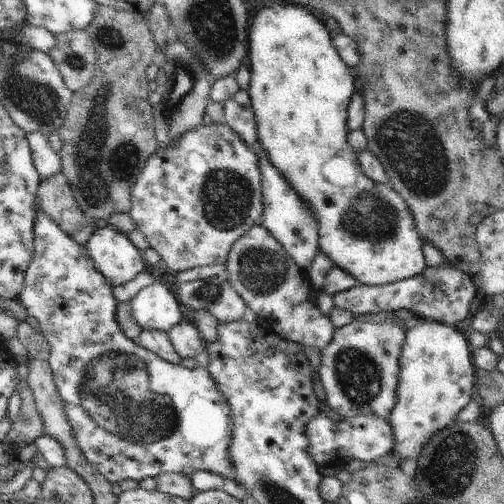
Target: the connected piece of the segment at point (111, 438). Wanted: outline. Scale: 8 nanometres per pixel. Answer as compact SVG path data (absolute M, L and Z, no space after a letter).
M37 204L37 215L34 225L34 250L33 250L33 257L30 263L30 266L27 268L26 274L25 274L25 281L23 284L22 292L20 293L19 300L21 304L25 306L28 312L28 316L33 316L36 318L36 320L41 324L40 330L43 332L43 335L46 337L46 340L49 344L49 357L47 358L52 372L53 372L53 381L54 384L57 386L58 394L61 396L61 399L63 400L63 407L64 412L66 413L68 422L70 423L70 426L72 427L73 437L76 439L77 447L80 448L80 450L84 453L84 456L86 459L88 459L88 462L92 464L92 466L96 467L96 470L98 472L101 472L112 484L118 483L121 480L126 480L126 478L132 478L132 480L136 480L136 482L140 482L144 479L151 479L151 478L157 478L158 475L164 474L164 473L182 473L183 475L193 474L193 472L196 472L197 470L208 470L212 472L217 472L218 474L224 475L225 477L228 477L229 479L234 479L237 482L237 479L235 478L235 472L232 468L232 465L229 461L229 446L230 441L232 440L233 435L233 424L231 419L231 408L228 402L226 402L225 396L217 389L217 386L215 384L215 380L213 379L213 376L209 373L209 370L207 367L196 367L195 369L189 369L188 367L185 367L183 364L175 365L171 362L168 362L167 360L164 360L163 358L160 358L160 356L155 355L154 353L151 353L147 348L144 348L143 346L140 346L137 342L131 341L130 338L128 338L124 331L121 329L121 326L118 324L117 321L117 304L118 301L116 300L116 297L113 295L113 286L110 284L110 281L107 278L104 278L100 272L97 272L97 268L95 267L95 264L92 262L92 259L90 258L90 255L88 254L88 251L85 250L85 247L82 245L76 243L72 236L66 234L57 224L54 222L54 220L48 216L48 214L44 213L40 208L39 204Z

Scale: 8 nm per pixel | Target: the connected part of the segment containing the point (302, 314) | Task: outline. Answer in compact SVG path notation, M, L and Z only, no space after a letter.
M254 225L232 245L225 265L227 279L248 308L265 321L274 320L268 324L272 331L284 339L320 350L332 340L335 328L330 318L310 301L312 288L307 273L262 225Z

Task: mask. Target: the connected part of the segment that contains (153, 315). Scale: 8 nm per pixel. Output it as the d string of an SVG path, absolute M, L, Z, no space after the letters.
M158 280L143 288L129 303L134 320L143 330L159 330L167 333L187 318L175 290Z

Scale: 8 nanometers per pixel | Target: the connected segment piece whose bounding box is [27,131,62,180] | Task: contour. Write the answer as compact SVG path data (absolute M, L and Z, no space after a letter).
M31 132L27 135L27 141L32 151L34 166L41 174L41 180L62 170L61 157L54 151L43 132Z

